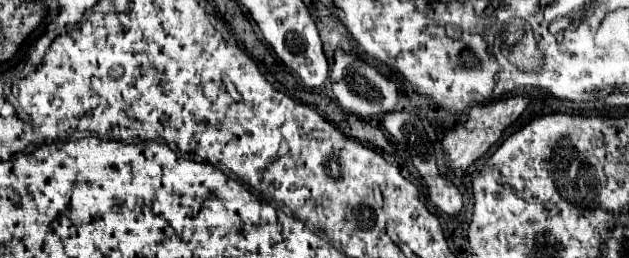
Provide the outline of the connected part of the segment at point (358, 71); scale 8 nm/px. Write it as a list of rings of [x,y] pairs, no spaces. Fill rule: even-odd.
[[[336,49],[334,53],[334,65],[330,69],[330,79],[332,79],[332,91],[344,111],[352,111],[358,117],[382,117],[390,111],[394,111],[396,101],[398,101],[398,89],[396,85],[384,77],[376,67],[352,57],[350,53]]]

